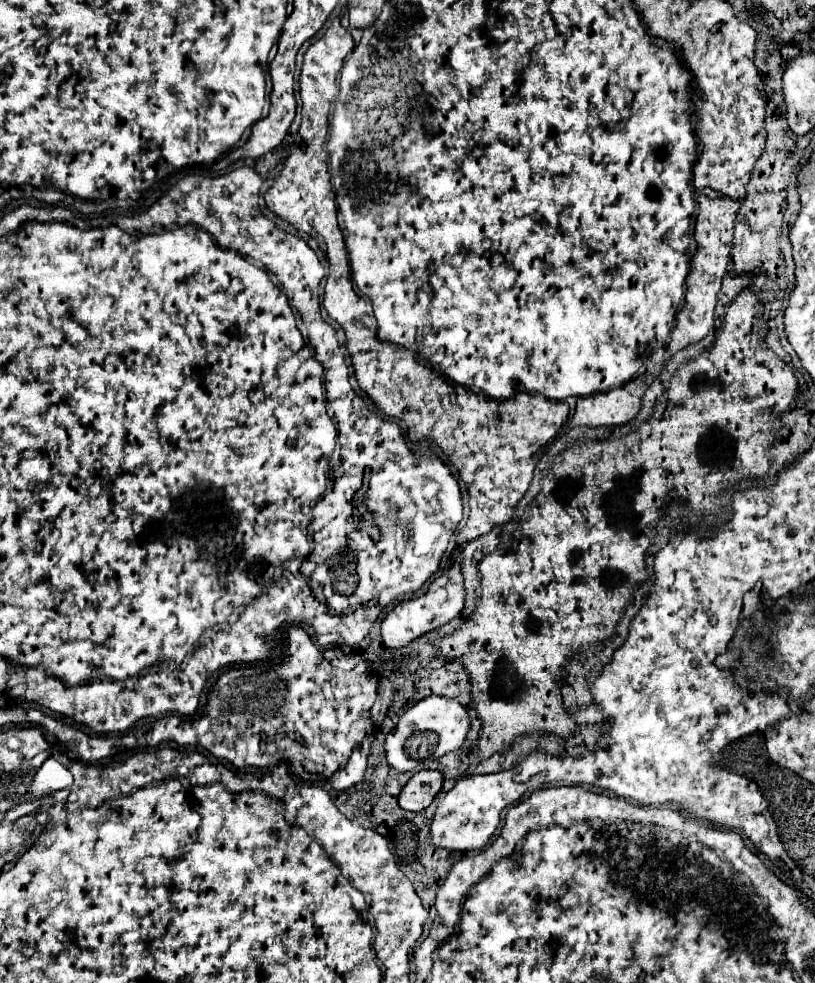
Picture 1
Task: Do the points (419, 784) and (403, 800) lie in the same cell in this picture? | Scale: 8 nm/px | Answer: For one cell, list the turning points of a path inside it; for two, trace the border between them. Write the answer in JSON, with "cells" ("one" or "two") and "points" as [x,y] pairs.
{"cells":"one","points":[[407,795]]}

